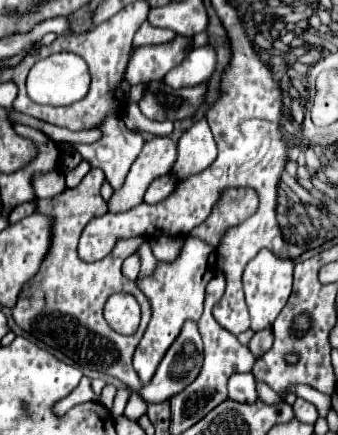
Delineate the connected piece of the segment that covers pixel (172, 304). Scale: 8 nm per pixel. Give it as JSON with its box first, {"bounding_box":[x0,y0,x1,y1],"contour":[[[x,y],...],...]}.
{"bounding_box":[134,237,216,383],"contour":[[[186,237],[178,263],[174,265],[158,263],[158,271],[152,277],[138,281],[138,287],[148,297],[150,307],[152,307],[152,319],[134,353],[134,369],[140,375],[142,383],[150,383],[150,379],[154,377],[158,363],[162,361],[172,341],[178,337],[182,323],[186,319],[200,319],[202,309],[204,309],[206,285],[214,277],[214,265],[216,265],[216,249],[206,245],[202,239]]]}

